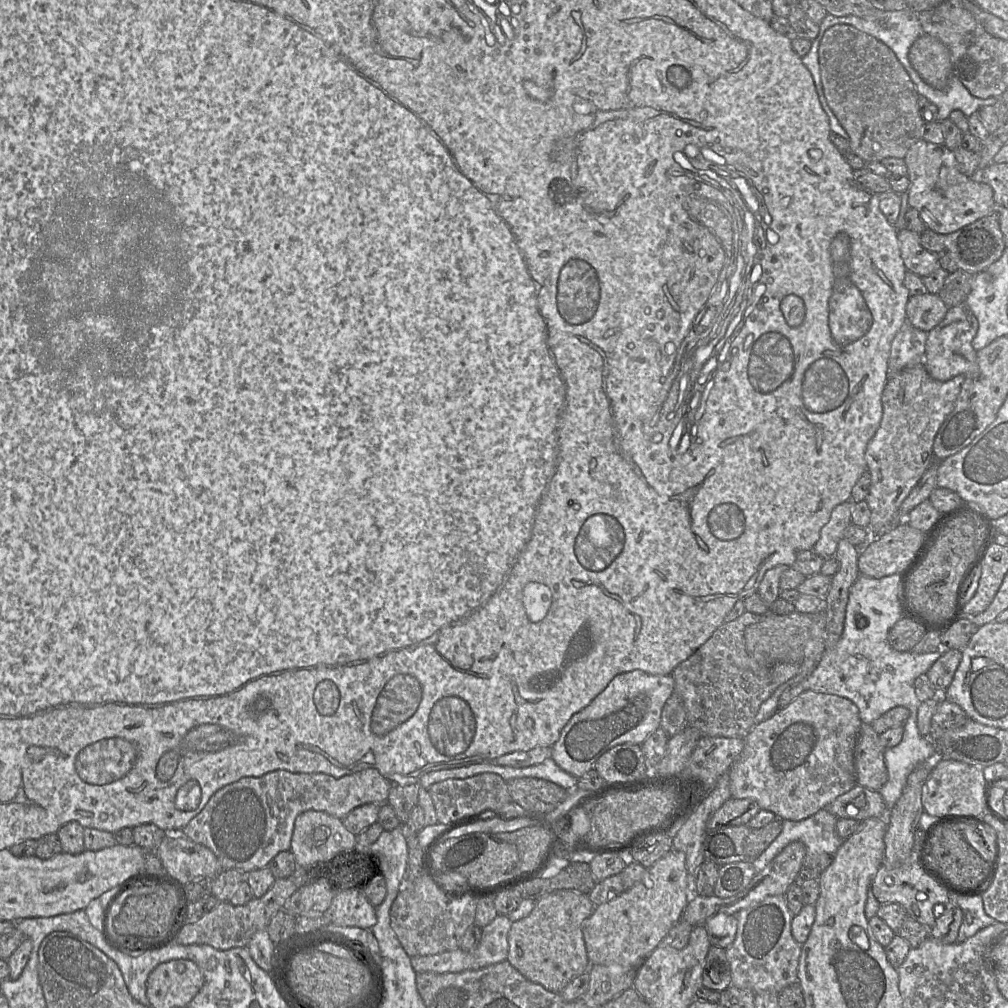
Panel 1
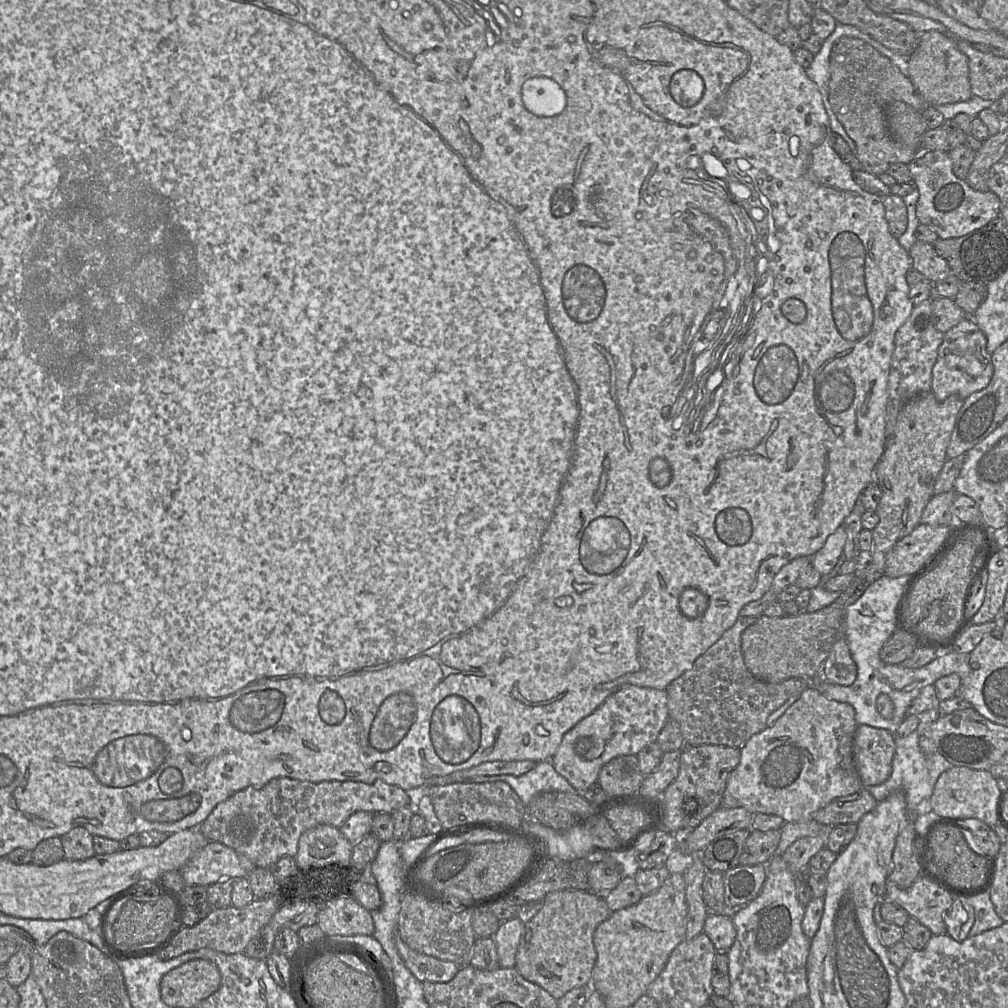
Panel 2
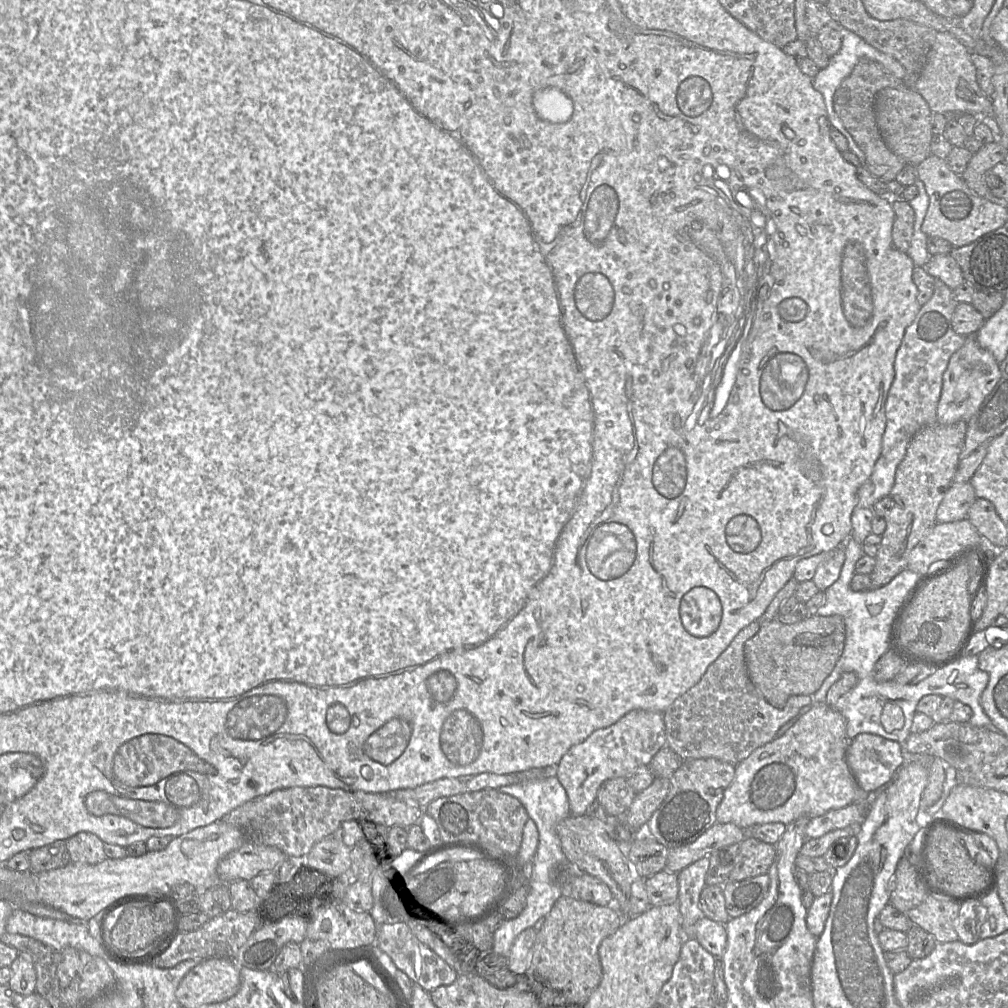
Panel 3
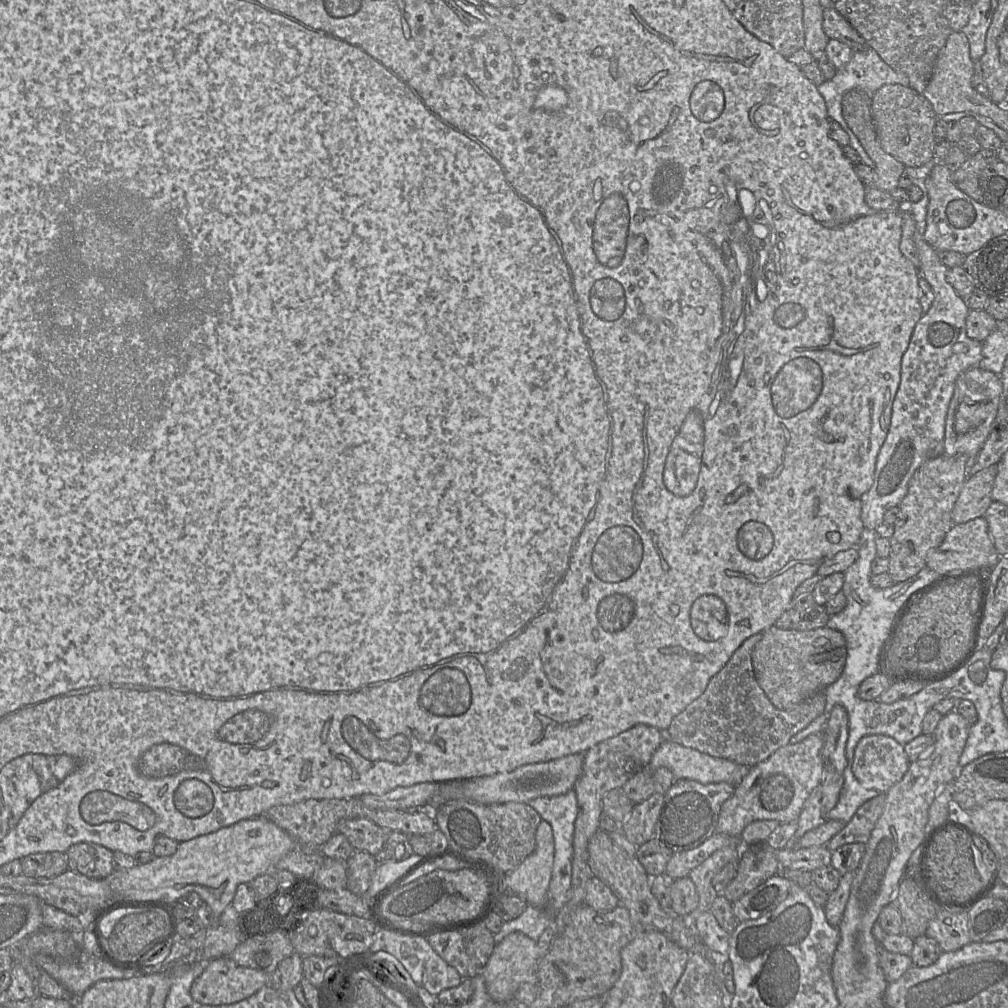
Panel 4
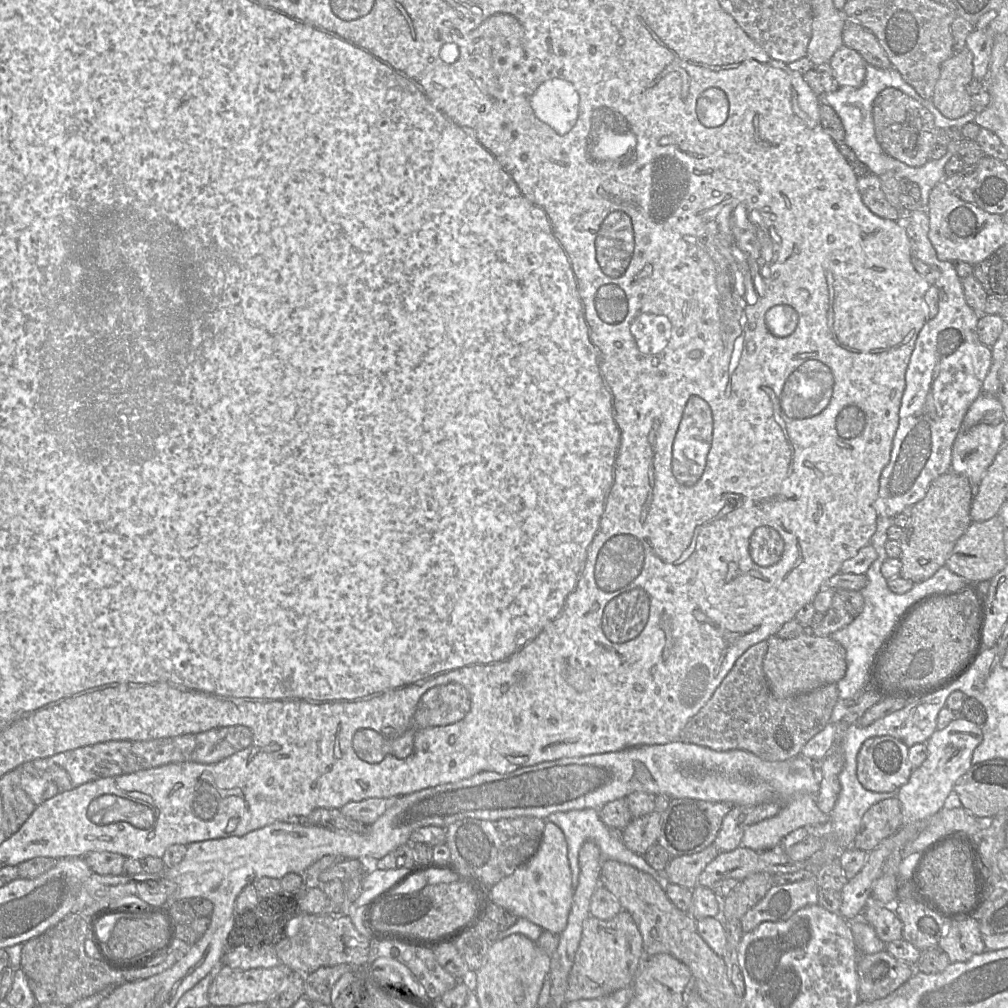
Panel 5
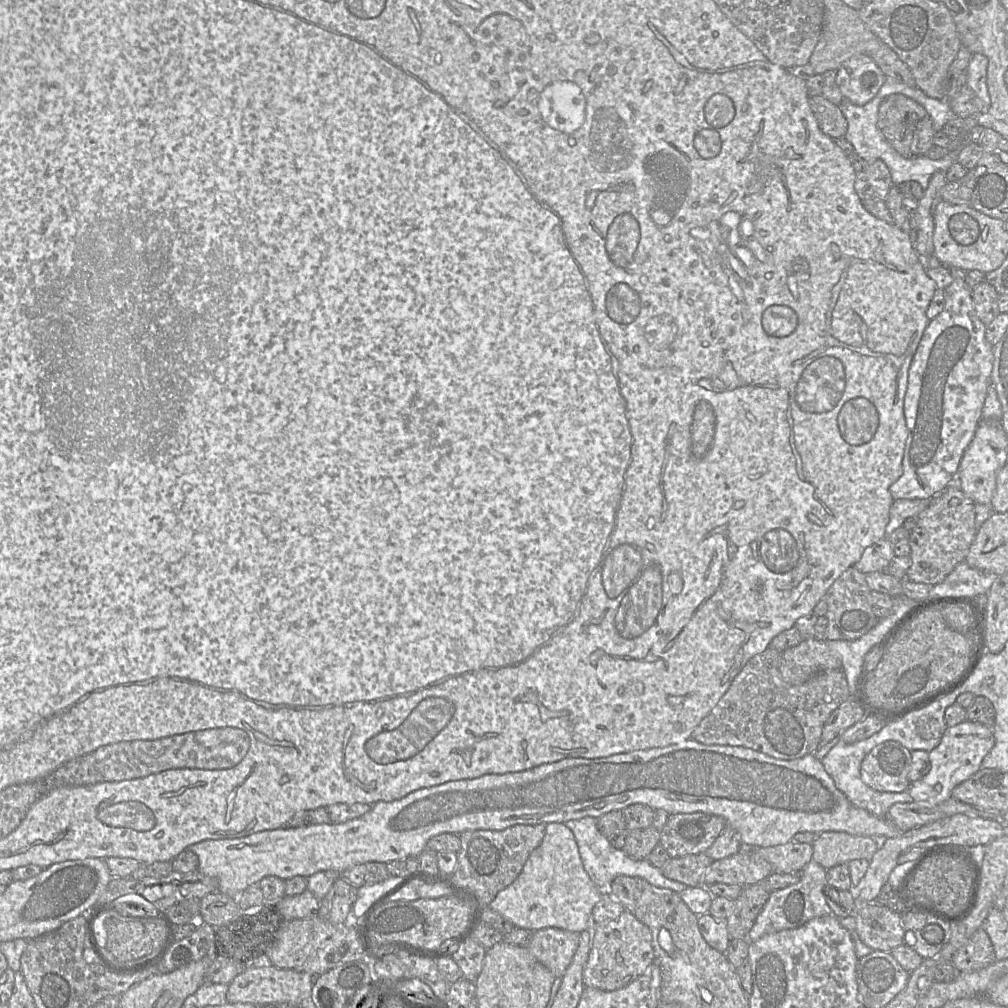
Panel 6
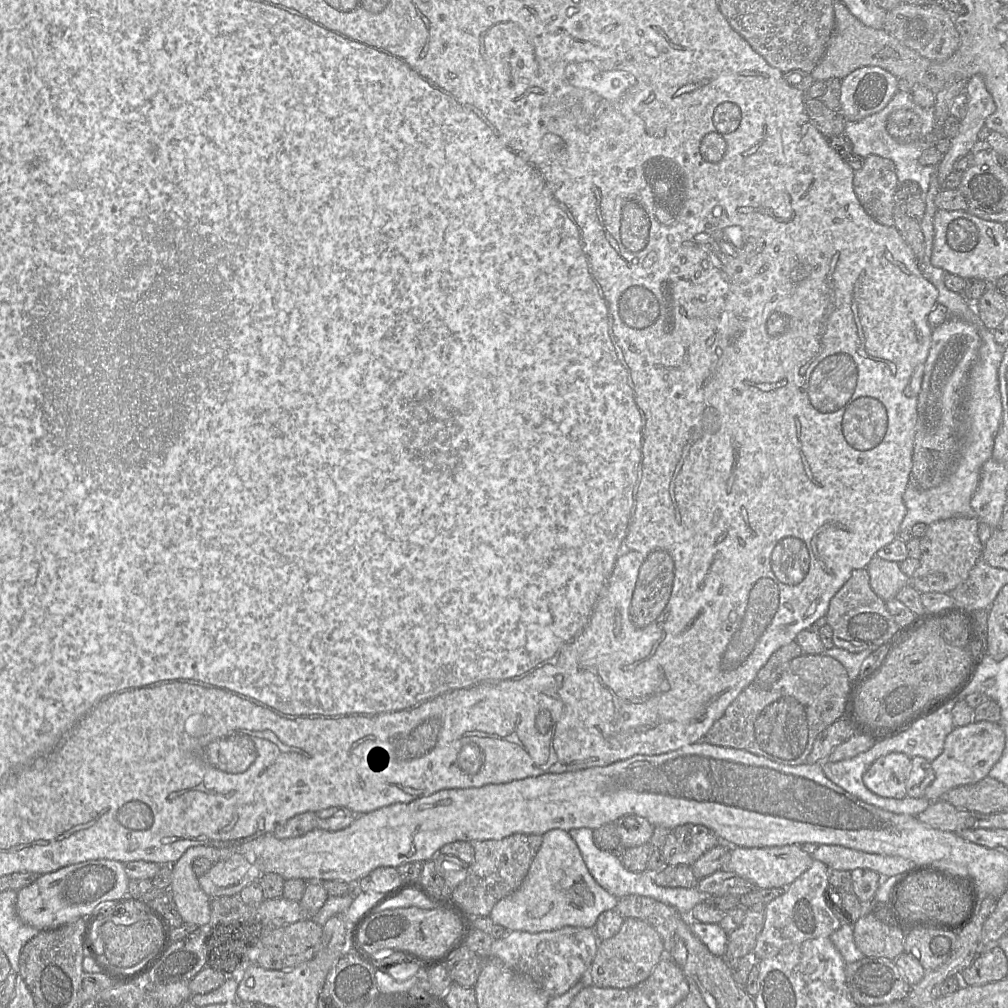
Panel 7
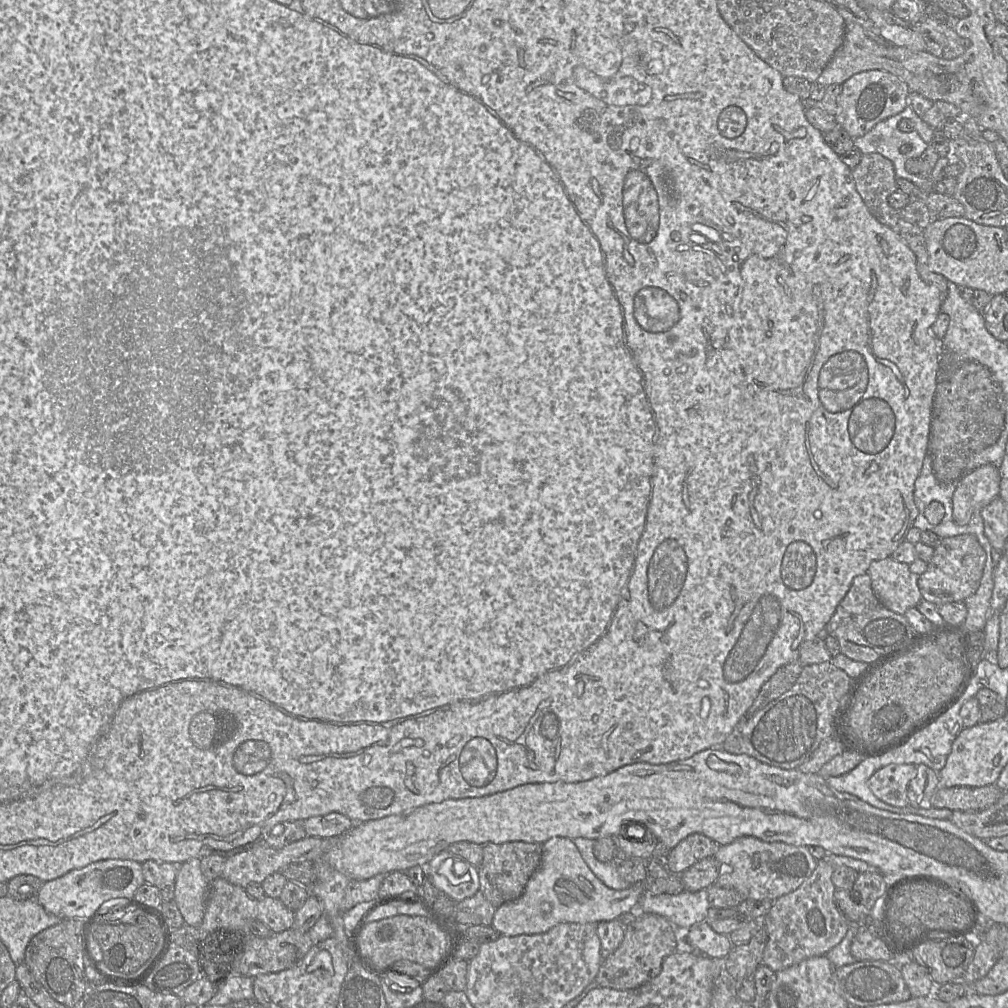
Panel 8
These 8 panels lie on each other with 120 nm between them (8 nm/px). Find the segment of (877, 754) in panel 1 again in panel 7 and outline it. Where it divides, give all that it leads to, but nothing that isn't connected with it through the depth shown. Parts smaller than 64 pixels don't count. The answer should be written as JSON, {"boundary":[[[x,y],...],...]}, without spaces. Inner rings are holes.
{"boundary":[[[889,753],[878,758],[864,773],[863,783],[874,794],[893,799],[906,797],[906,781],[911,758],[903,753]]]}

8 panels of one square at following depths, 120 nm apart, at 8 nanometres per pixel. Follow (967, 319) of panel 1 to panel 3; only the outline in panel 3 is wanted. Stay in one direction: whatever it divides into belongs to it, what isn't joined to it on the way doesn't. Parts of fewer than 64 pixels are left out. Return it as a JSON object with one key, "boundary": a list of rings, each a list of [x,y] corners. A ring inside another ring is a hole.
{"boundary":[[[975,336],[966,337],[963,346],[950,357],[943,373],[937,407],[937,423],[941,425],[951,425],[958,421],[967,423],[1000,379],[999,364],[994,356],[978,344]]]}

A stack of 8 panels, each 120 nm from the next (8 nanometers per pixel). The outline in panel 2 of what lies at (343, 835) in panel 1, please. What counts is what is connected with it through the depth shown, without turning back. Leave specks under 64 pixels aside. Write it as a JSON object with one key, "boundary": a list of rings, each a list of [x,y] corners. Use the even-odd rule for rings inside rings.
{"boundary":[[[318,825],[305,831],[299,838],[294,857],[299,868],[338,863],[350,866],[353,844],[330,825]]]}

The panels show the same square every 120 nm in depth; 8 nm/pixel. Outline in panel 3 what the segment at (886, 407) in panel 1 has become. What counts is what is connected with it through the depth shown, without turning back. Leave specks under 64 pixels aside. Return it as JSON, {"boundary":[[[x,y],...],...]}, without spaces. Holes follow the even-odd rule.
{"boundary":[[[958,421],[951,425],[936,423],[919,431],[911,440],[905,457],[895,474],[895,482],[890,492],[893,507],[883,517],[885,532],[875,556],[875,566],[870,573],[870,590],[888,584],[896,575],[907,569],[911,550],[935,526],[937,509],[952,486],[960,454],[965,443],[967,424]]]}

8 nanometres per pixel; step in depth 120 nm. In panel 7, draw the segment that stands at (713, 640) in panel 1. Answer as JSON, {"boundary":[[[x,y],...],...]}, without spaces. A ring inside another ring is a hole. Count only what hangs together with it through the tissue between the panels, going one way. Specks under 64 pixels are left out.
{"boundary":[[[823,653],[801,655],[797,658],[794,658],[793,660],[789,662],[788,667],[782,673],[781,677],[775,683],[773,683],[770,687],[761,688],[754,683],[746,687],[739,694],[739,696],[729,705],[724,715],[712,725],[712,727],[709,729],[709,731],[704,736],[702,741],[715,745],[715,746],[730,747],[730,748],[735,748],[735,749],[746,750],[752,754],[762,756],[764,758],[767,758],[768,760],[771,760],[773,762],[776,762],[782,765],[795,766],[795,765],[804,764],[806,762],[808,755],[812,751],[814,742],[816,738],[818,737],[818,735],[824,729],[826,729],[829,725],[831,725],[836,720],[841,718],[841,715],[843,713],[845,698],[848,692],[849,683],[850,683],[850,680],[848,678],[846,669],[835,658],[829,655],[825,655]]]}

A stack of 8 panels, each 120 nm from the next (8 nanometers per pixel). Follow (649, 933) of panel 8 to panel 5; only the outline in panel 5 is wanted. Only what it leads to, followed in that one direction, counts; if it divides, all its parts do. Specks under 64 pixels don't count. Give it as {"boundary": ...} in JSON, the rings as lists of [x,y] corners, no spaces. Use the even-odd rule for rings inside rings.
{"boundary":[[[622,909],[609,920],[590,915],[583,922],[581,939],[568,977],[565,1003],[602,998],[631,986],[643,958],[642,936],[628,911]]]}

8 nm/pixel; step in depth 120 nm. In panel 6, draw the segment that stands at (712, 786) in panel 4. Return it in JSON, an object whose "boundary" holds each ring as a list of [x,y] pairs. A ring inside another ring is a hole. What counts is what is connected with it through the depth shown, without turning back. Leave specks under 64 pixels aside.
{"boundary":[[[702,812],[669,815],[660,845],[671,858],[704,853],[727,826],[721,816]]]}

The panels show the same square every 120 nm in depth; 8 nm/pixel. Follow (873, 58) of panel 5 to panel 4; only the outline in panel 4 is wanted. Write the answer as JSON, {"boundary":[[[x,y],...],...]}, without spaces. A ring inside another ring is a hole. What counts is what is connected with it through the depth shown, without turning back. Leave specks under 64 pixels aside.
{"boundary":[[[823,8],[822,26],[829,39],[841,41],[852,51],[862,51],[869,47],[859,33],[834,8]]]}

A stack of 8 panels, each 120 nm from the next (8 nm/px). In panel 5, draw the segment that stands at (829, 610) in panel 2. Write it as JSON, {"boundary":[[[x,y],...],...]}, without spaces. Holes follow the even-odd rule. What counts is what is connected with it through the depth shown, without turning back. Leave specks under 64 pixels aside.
{"boundary":[[[805,631],[792,639],[781,639],[773,635],[767,642],[763,671],[768,686],[776,698],[787,699],[808,693],[822,686],[837,683],[845,675],[846,651],[830,636],[820,637]]]}

